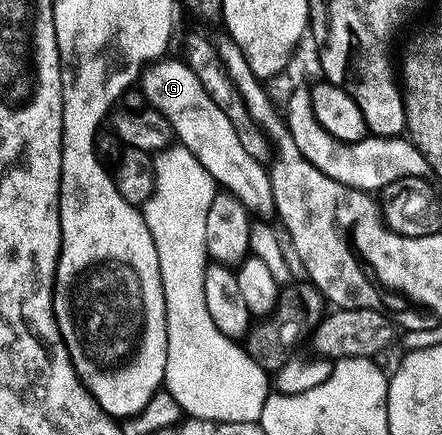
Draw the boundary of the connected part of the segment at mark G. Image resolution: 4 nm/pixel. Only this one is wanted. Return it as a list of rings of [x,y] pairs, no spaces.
[[[166,58],[155,62],[155,64],[146,68],[141,76],[140,89],[145,94],[147,103],[168,119],[173,135],[177,138],[181,147],[190,150],[201,162],[202,166],[206,168],[207,173],[214,178],[217,185],[238,198],[246,206],[249,215],[257,216],[262,220],[267,219],[268,217],[266,216],[268,215],[271,217],[275,213],[275,204],[273,202],[272,180],[269,171],[261,161],[254,159],[247,150],[244,150],[230,118],[212,100],[212,96],[208,94],[204,84],[200,82],[200,78],[191,70],[189,65],[181,59],[179,61],[172,59]]]

